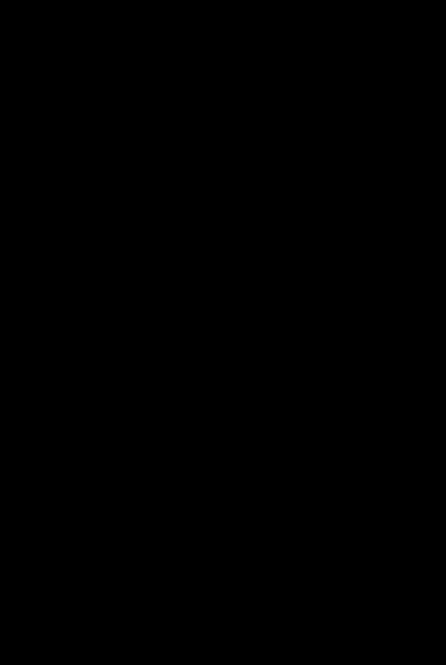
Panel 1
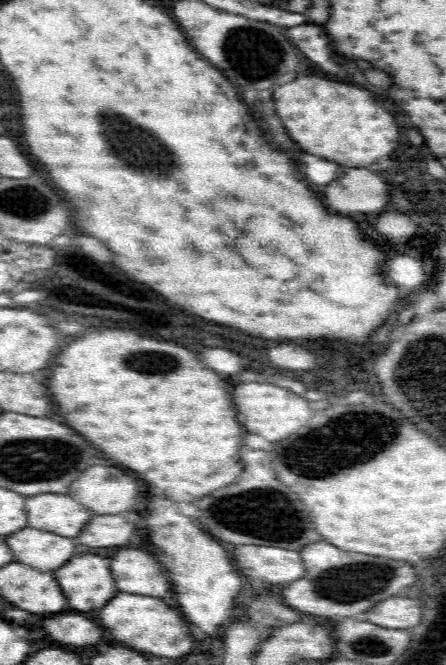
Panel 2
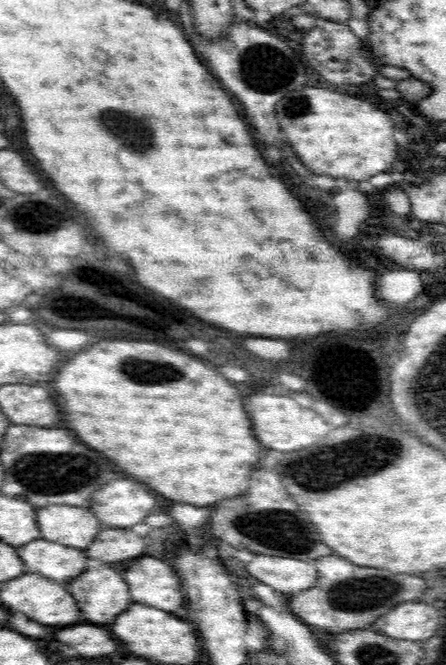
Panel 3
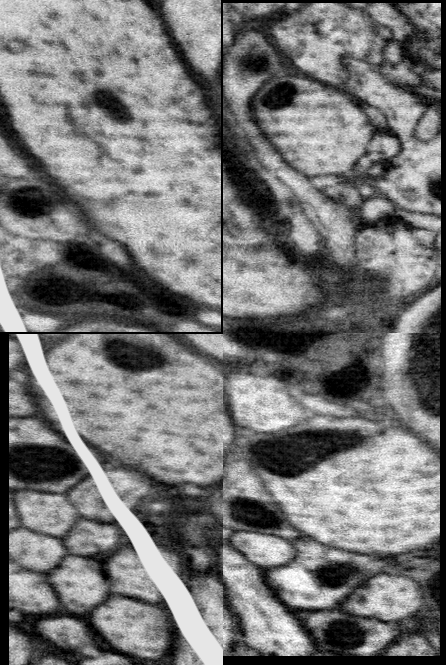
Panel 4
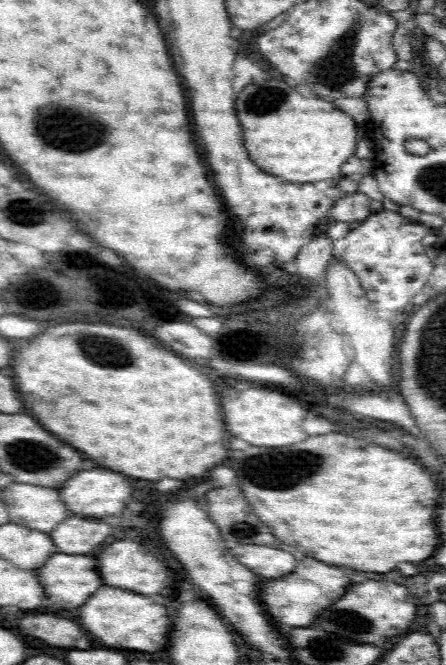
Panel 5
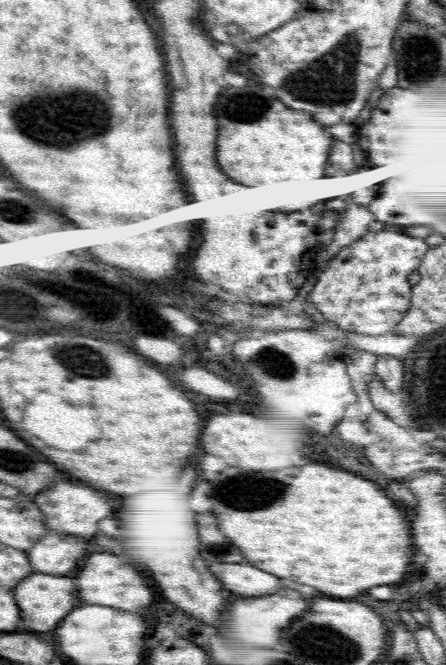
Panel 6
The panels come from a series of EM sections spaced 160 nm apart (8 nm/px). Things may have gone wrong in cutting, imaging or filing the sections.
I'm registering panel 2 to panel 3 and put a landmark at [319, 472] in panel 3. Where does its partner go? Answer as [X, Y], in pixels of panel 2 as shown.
[301, 462]

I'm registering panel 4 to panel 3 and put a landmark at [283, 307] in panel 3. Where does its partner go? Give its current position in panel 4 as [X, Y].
[266, 296]

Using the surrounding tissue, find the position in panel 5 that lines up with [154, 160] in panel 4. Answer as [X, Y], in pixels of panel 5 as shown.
[151, 164]

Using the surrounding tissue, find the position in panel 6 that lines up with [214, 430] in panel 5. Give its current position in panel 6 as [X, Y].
[200, 449]

